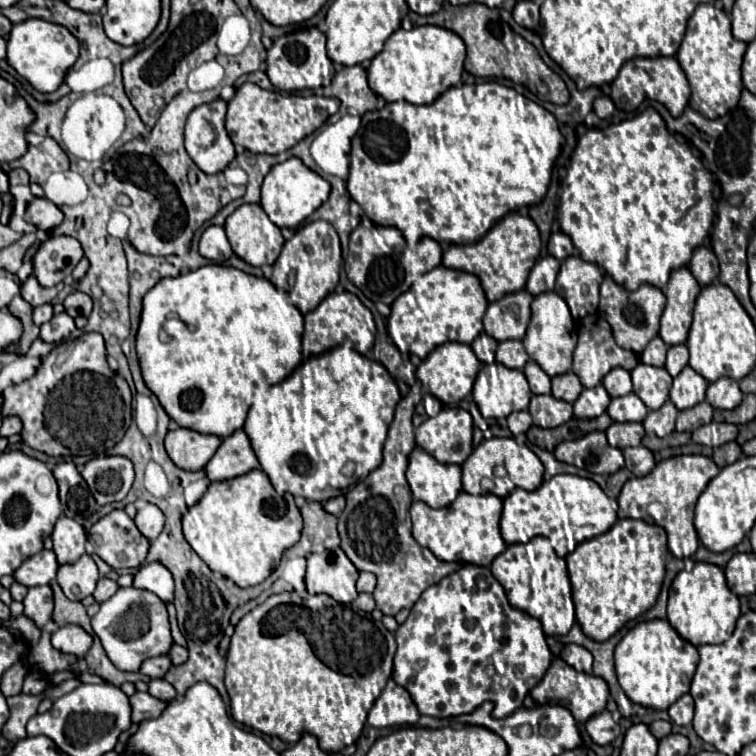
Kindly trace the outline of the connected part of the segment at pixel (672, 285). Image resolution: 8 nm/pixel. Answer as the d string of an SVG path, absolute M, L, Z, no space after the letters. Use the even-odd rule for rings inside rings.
M679 267L671 273L669 283L665 287L667 305L659 329L659 337L667 345L679 345L687 341L687 333L691 327L691 313L699 291L701 285L687 267Z

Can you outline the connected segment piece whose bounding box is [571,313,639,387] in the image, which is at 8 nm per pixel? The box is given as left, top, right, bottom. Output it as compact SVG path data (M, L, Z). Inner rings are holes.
M593 313L587 319L591 321L591 325L579 325L579 343L577 343L575 353L573 353L573 369L571 371L577 373L577 377L581 379L583 387L595 387L595 385L601 383L601 379L613 367L623 367L623 369L631 371L639 363L639 357L637 357L637 353L633 353L629 349L623 349L623 347L619 347L615 343L611 325L603 317Z

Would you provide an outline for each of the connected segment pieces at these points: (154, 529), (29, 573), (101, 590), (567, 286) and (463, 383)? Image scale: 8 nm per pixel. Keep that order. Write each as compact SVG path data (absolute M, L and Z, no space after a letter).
M149 503L149 505L145 505L143 509L137 511L135 525L151 541L151 539L155 539L161 533L161 529L165 525L165 515L161 513L161 509L157 505Z
M43 549L41 553L29 557L27 561L21 563L19 569L15 569L13 579L25 587L33 585L49 585L55 579L57 573L57 559L53 551Z
M99 577L99 581L97 581L97 589L95 589L93 597L95 597L97 603L103 603L103 601L107 601L107 599L117 591L117 589L119 589L119 587L117 587L117 583L115 583L113 579Z
M567 257L561 263L555 291L567 301L575 319L593 313L599 305L599 285L603 281L601 269L581 257Z
M453 341L453 343L439 345L437 349L433 349L429 353L429 357L425 357L421 361L421 365L417 367L417 379L421 381L421 389L425 393L435 395L443 405L453 405L471 393L473 381L481 367L483 367L483 363L477 361L477 357L475 357L473 349L469 349L469 345Z

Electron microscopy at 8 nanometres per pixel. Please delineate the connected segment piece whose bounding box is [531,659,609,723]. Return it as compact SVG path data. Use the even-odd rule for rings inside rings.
M555 659L553 665L549 667L547 675L543 677L543 681L539 685L535 685L531 689L531 697L537 701L537 703L551 703L555 697L559 697L561 701L565 703L571 703L571 713L573 717L583 723L587 721L589 717L601 713L607 705L607 699L609 699L609 689L607 689L607 683L597 677L597 675L587 675L587 673L579 673L575 671L571 665L563 663L563 659Z

